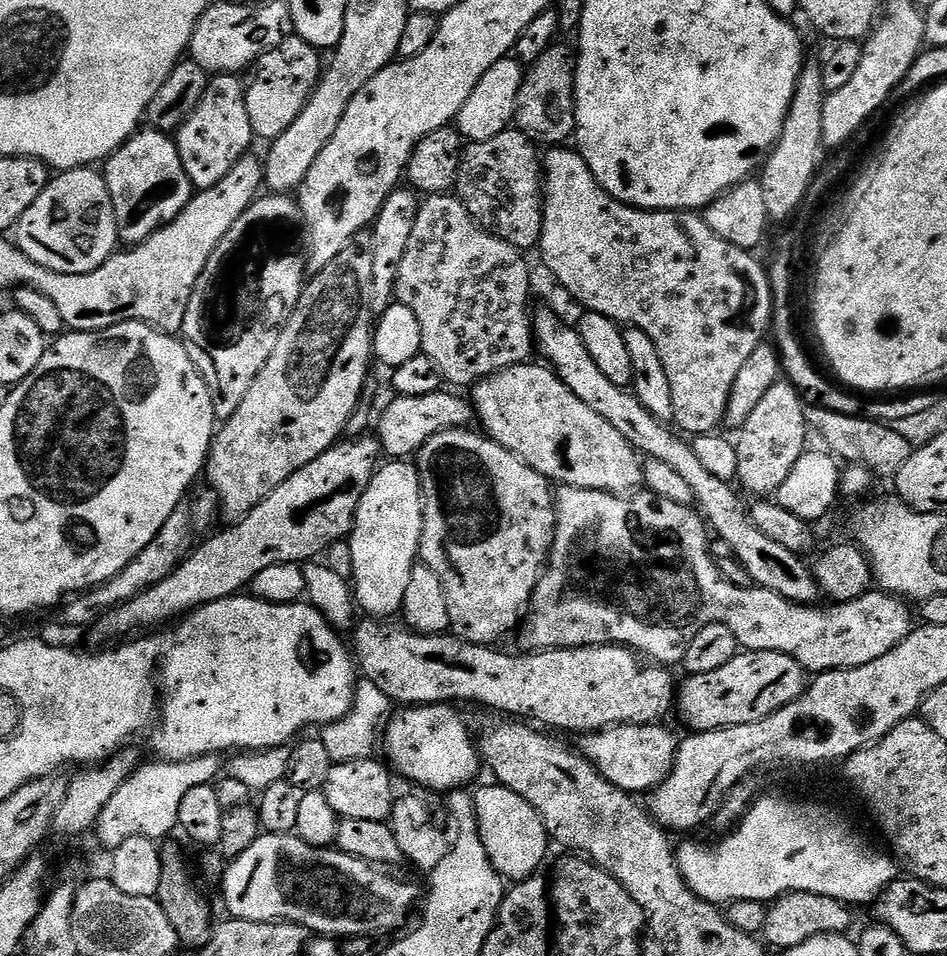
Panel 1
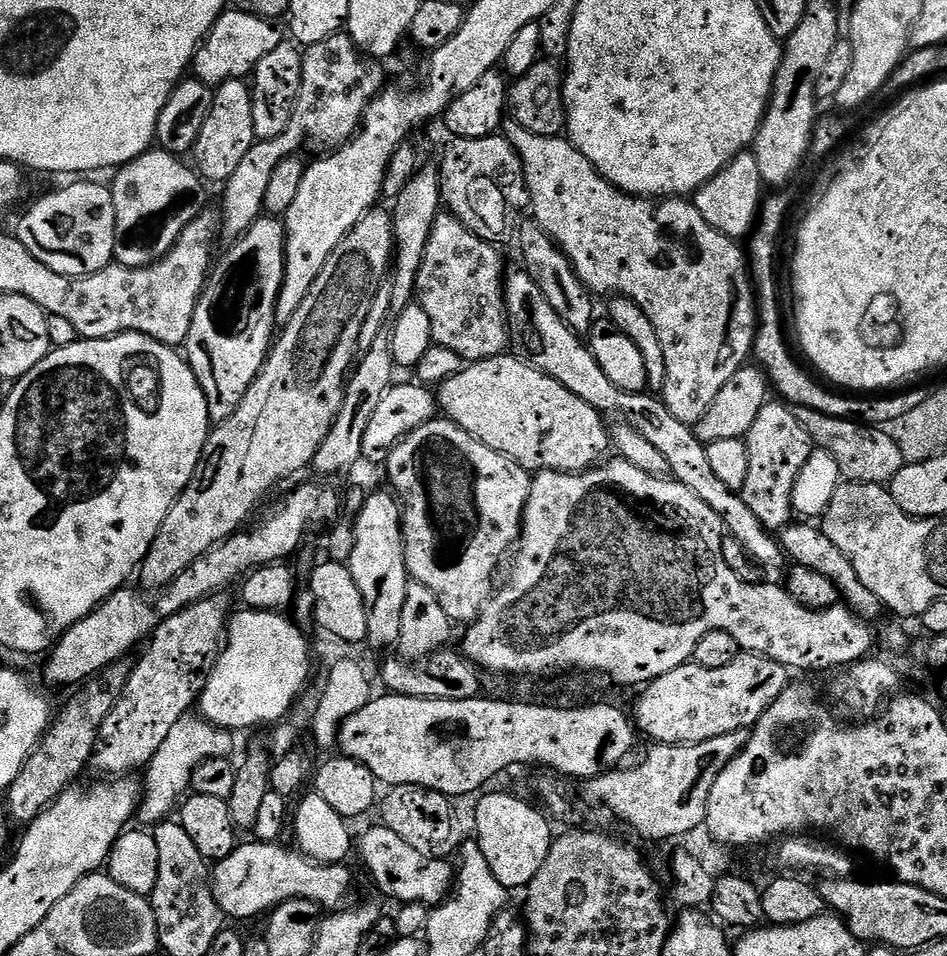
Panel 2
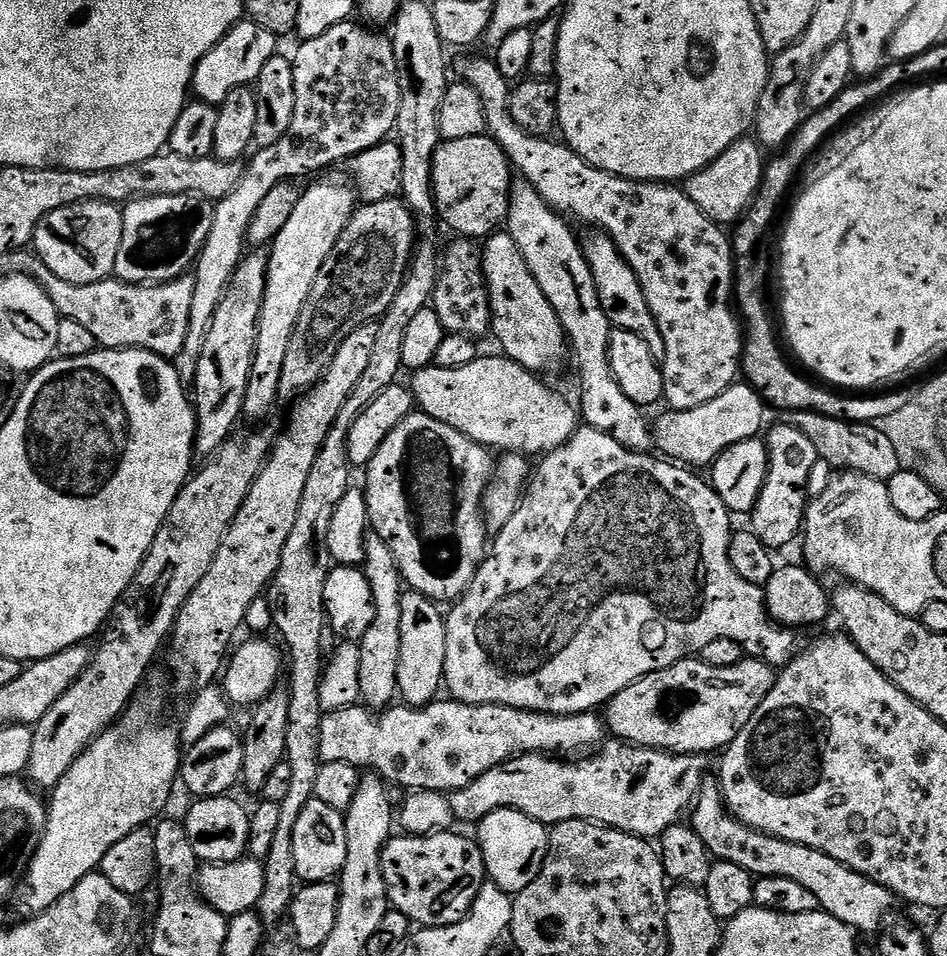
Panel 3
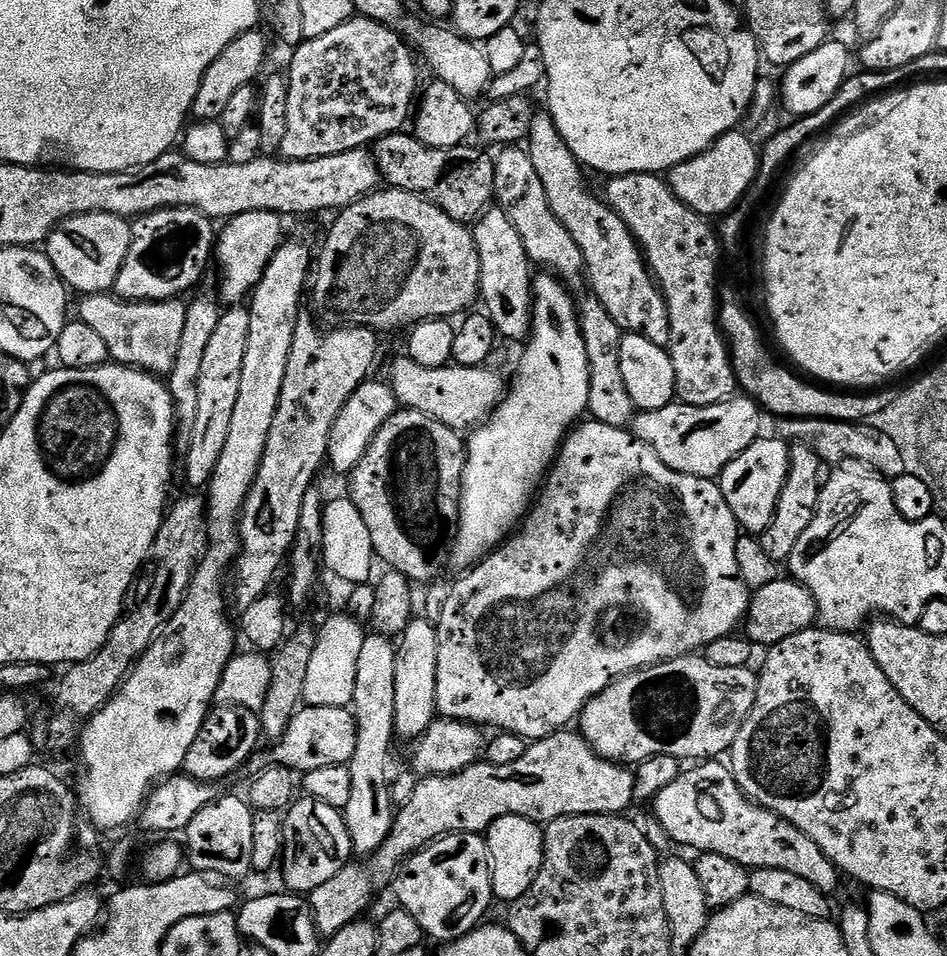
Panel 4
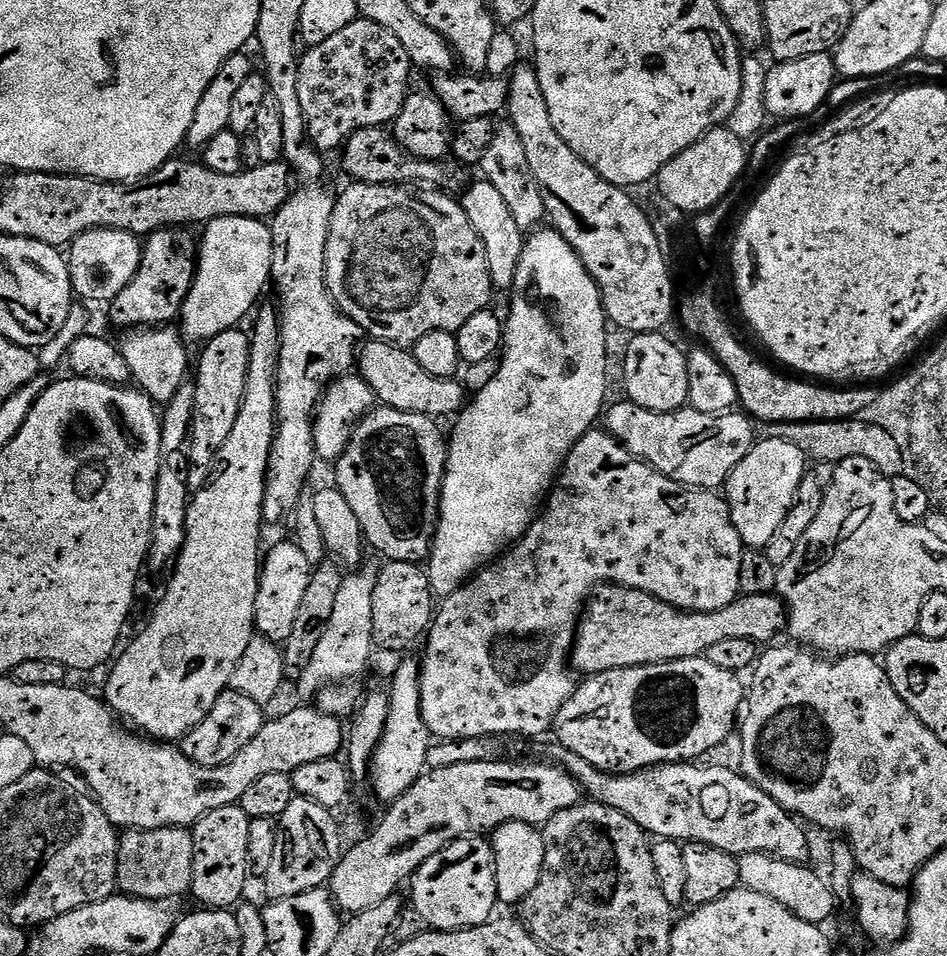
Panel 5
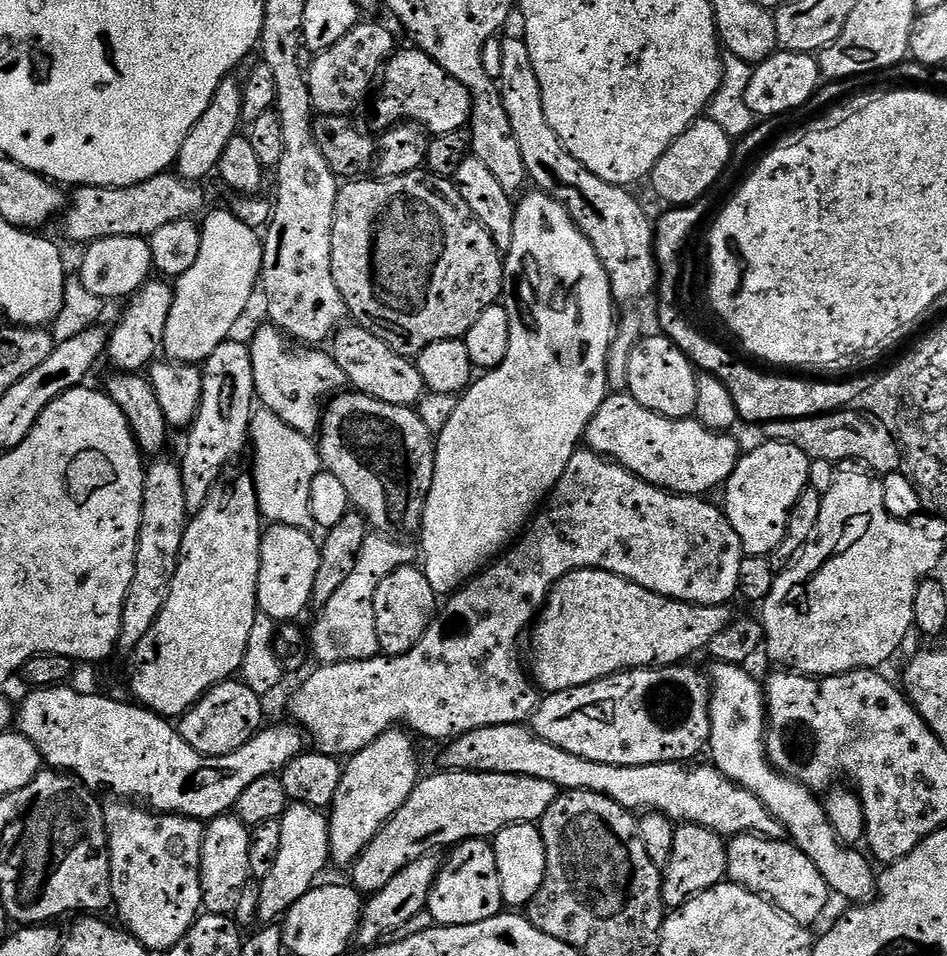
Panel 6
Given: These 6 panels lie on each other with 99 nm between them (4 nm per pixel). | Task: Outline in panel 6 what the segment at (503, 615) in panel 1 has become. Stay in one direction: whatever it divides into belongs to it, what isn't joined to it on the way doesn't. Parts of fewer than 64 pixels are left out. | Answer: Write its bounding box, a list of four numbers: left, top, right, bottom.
[318,390,436,538]

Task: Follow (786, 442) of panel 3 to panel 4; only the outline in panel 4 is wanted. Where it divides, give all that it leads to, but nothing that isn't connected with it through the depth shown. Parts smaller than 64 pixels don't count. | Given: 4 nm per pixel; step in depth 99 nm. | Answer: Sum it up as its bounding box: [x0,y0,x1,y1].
[758,442,822,562]

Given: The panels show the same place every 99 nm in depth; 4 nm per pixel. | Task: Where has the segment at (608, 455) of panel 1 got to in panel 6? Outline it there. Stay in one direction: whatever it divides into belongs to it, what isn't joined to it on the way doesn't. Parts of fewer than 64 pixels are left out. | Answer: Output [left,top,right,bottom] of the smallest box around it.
[330,326,425,406]

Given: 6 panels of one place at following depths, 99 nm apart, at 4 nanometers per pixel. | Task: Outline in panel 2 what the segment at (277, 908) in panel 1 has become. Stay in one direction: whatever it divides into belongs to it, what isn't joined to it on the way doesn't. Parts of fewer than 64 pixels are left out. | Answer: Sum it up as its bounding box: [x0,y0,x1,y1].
[211,842,352,920]

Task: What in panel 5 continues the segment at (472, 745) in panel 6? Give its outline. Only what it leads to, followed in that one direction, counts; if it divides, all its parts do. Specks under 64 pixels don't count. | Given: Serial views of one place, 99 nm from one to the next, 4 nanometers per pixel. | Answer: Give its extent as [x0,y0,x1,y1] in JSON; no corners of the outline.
[550,742,808,864]

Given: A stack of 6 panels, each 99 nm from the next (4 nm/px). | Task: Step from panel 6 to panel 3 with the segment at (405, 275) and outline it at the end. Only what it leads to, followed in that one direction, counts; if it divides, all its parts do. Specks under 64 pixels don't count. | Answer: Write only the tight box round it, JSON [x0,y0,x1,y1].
[281,199,418,398]

